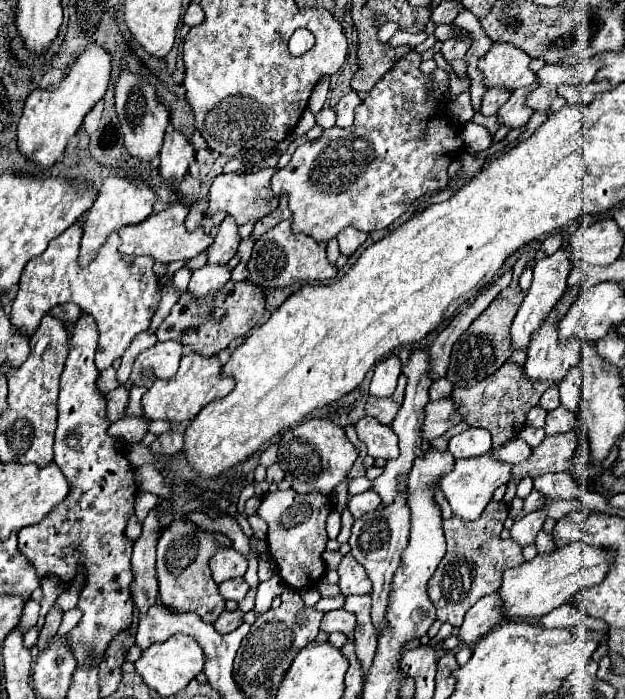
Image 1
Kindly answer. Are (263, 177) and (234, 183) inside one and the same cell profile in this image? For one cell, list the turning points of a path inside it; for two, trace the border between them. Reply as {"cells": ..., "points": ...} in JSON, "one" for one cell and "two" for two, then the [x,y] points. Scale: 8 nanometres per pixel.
{"cells":"one","points":[[241,189]]}

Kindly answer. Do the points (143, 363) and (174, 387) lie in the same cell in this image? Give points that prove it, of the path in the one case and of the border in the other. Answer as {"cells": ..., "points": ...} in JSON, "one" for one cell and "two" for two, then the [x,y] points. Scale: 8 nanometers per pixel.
{"cells":"two","points":[[148,389],[150,389],[150,387],[158,379],[172,378],[177,373],[181,358],[184,356],[184,353],[186,351]]}

